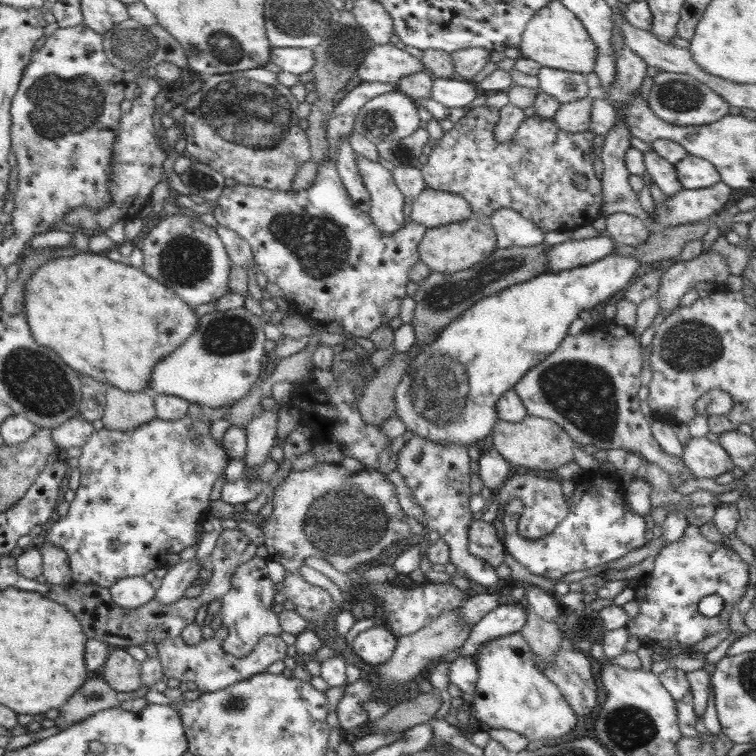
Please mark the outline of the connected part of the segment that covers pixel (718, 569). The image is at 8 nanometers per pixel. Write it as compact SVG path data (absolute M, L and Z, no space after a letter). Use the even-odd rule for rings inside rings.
M688 522L682 538L662 547L655 556L652 572L634 587L639 611L625 628L642 646L658 645L668 650L691 648L728 627L729 616L744 596L748 580L748 564L726 541L711 542L700 534L700 526ZM710 594L724 600L724 609L716 617L704 617L698 611L698 602Z

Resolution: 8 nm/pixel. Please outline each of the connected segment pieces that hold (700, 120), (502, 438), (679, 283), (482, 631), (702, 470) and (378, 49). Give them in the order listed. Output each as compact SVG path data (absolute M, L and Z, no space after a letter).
M664 71L654 76L647 104L660 120L676 126L709 125L710 122L716 122L730 112L730 104L703 82L692 78L689 74Z
M526 415L522 422L505 422L499 419L491 433L494 448L510 465L521 472L554 470L574 460L573 448L577 445L558 424L535 416Z
M712 252L700 253L694 260L674 262L661 276L656 298L660 304L659 313L668 317L676 313L682 296L686 294L697 282L722 283L730 276L726 260Z
M523 602L499 604L472 625L468 639L461 647L461 655L473 656L488 640L520 632L524 624L526 624L526 609Z
M691 437L681 457L698 478L715 478L724 472L732 472L735 467L728 452L706 437Z
M394 44L372 45L366 51L356 75L364 82L397 84L402 78L424 70L418 58Z

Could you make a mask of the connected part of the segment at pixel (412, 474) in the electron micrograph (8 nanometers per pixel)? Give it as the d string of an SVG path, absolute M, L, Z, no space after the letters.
M414 436L399 451L396 470L402 474L416 506L422 510L424 520L426 520L426 529L436 530L440 538L449 546L452 565L456 567L456 570L464 571L467 578L475 580L484 589L496 584L499 577L492 566L472 556L468 550L468 529L477 516L472 514L469 508L469 500L473 495L470 489L472 473L466 447L459 443L442 445Z

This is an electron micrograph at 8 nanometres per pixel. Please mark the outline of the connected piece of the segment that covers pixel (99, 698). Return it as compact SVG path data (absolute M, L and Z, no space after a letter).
M96 675L86 679L60 707L60 714L54 720L55 724L64 727L66 724L77 723L102 710L120 706L120 701L145 697L148 691L149 686L141 686L134 692L118 692L106 684L104 676Z

